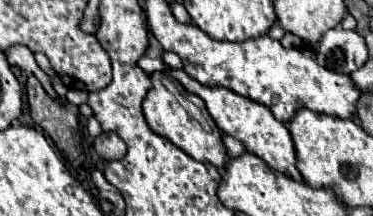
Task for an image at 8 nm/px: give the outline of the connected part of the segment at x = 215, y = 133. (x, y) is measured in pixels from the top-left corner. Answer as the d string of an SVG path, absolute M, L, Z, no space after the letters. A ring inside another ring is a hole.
M154 71L150 73L150 81L152 81L152 87L150 91L146 93L144 101L142 101L142 113L144 113L144 119L148 123L148 127L156 133L156 135L162 135L164 139L168 139L170 143L174 143L176 147L180 147L184 153L188 153L192 159L196 161L202 161L202 163L212 163L214 167L224 167L226 163L226 151L224 151L224 145L220 143L220 131L218 129L212 129L212 131L206 131L196 119L192 119L188 115L188 111L178 103L178 99L174 97L174 93L170 93L164 85L162 85L162 77L168 77L168 73L162 73L162 71Z

